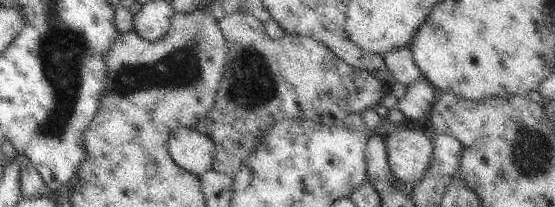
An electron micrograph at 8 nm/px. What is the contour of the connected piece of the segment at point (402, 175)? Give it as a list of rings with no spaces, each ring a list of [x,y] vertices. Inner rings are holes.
[[[400,127],[386,138],[386,153],[388,163],[396,180],[400,180],[403,184],[413,187],[424,177],[426,171],[432,163],[433,156],[433,140],[428,138],[421,128],[409,130]]]

